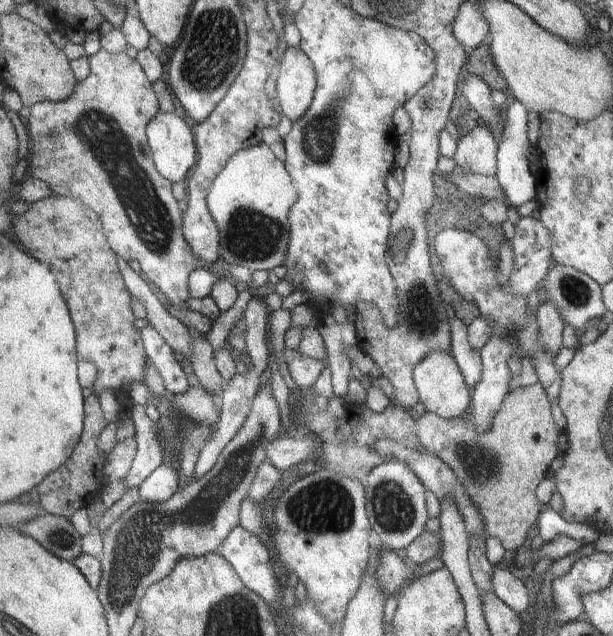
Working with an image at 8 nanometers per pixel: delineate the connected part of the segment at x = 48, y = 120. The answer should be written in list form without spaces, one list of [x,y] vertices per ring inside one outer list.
[[[102,48],[95,55],[90,56],[89,59],[92,67],[91,75],[86,80],[79,81],[75,93],[69,99],[62,102],[41,102],[31,108],[31,115],[26,121],[26,126],[31,136],[30,155],[32,159],[29,163],[29,175],[47,181],[55,195],[81,200],[89,207],[92,207],[100,217],[103,217],[103,223],[107,227],[105,229],[107,231],[107,237],[111,239],[111,245],[120,257],[124,257],[127,261],[131,261],[132,259],[138,261],[148,279],[164,292],[169,301],[177,307],[184,309],[186,306],[185,303],[191,297],[189,277],[191,277],[193,271],[201,267],[202,263],[196,251],[191,247],[190,241],[186,238],[184,231],[185,213],[179,207],[179,199],[173,193],[173,182],[159,171],[154,151],[150,144],[148,127],[162,111],[157,92],[155,91],[154,81],[151,81],[150,75],[147,75],[147,72],[143,69],[142,63],[139,63],[138,59],[129,57],[126,52],[113,53]]]

